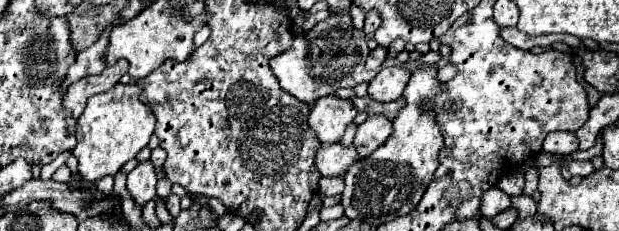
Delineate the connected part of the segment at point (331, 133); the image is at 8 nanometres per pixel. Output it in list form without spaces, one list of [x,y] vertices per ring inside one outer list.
[[[335,95],[321,97],[309,115],[309,127],[317,133],[321,145],[339,143],[347,125],[355,119],[357,109],[349,99],[339,99]]]

